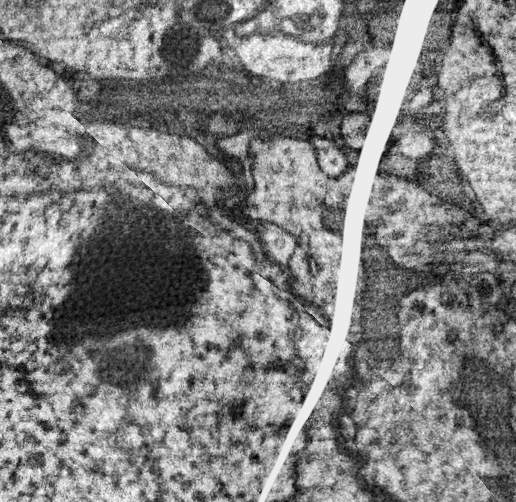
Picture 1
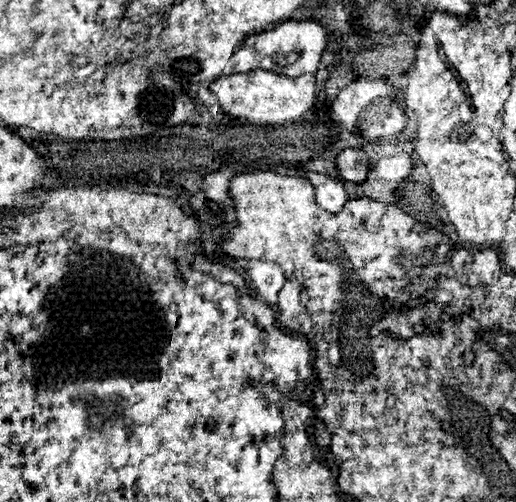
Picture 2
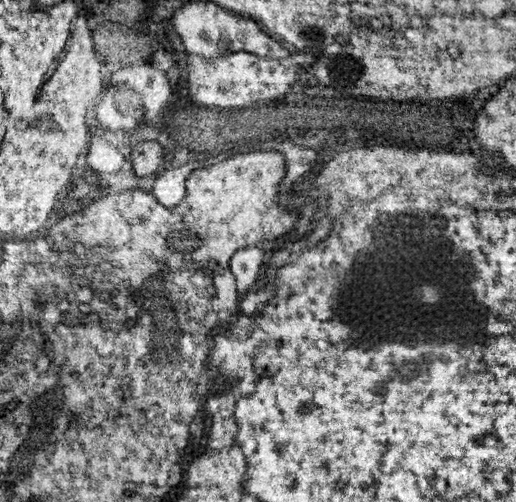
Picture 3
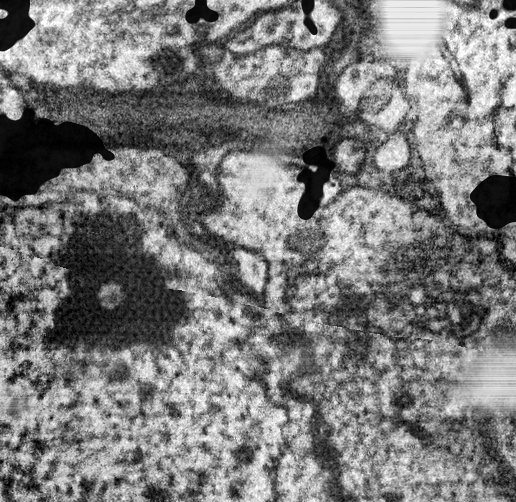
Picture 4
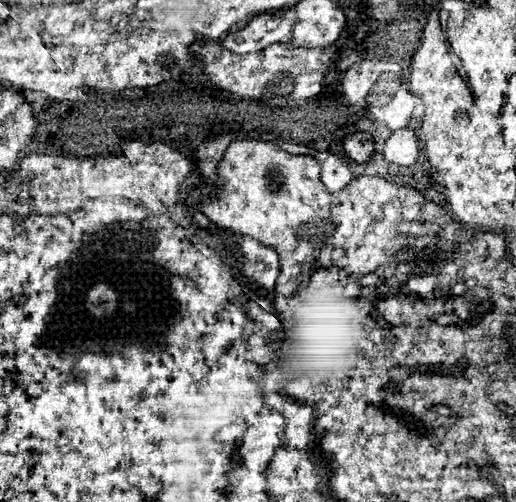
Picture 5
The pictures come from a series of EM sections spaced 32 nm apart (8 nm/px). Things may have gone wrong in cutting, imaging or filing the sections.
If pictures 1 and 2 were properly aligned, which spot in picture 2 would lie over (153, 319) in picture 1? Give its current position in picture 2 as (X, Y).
(128, 370)

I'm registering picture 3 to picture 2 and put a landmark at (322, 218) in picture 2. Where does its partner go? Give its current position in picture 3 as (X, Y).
(182, 212)

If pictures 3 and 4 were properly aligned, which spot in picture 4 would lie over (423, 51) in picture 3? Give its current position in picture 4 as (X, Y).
(85, 38)

